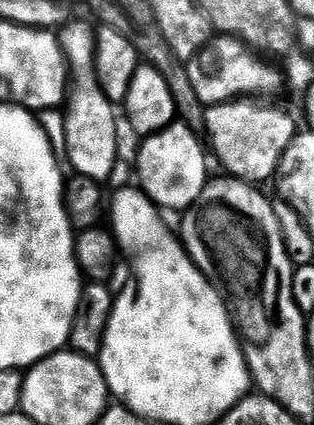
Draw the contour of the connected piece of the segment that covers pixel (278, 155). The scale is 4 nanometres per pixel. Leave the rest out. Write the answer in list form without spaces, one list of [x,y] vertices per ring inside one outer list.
[[[244,98],[241,99],[239,102],[229,102],[227,104],[213,104],[211,105],[211,107],[209,107],[207,109],[208,112],[205,114],[204,116],[204,128],[206,131],[208,131],[208,140],[207,143],[210,145],[211,148],[211,144],[212,143],[212,148],[211,151],[214,153],[215,156],[215,152],[216,151],[216,156],[218,159],[220,159],[220,164],[222,167],[225,168],[227,173],[227,175],[229,177],[238,179],[238,180],[247,180],[249,184],[253,185],[253,186],[260,186],[263,185],[263,180],[268,180],[273,177],[275,177],[277,175],[279,166],[280,166],[280,159],[282,159],[282,157],[284,157],[284,152],[289,148],[289,146],[292,144],[292,141],[296,139],[297,135],[298,135],[298,127],[296,128],[296,124],[294,121],[291,120],[290,117],[287,116],[286,113],[284,112],[278,112],[276,109],[274,108],[263,108],[262,105],[263,103],[260,102],[253,102],[251,99],[248,98]]]

